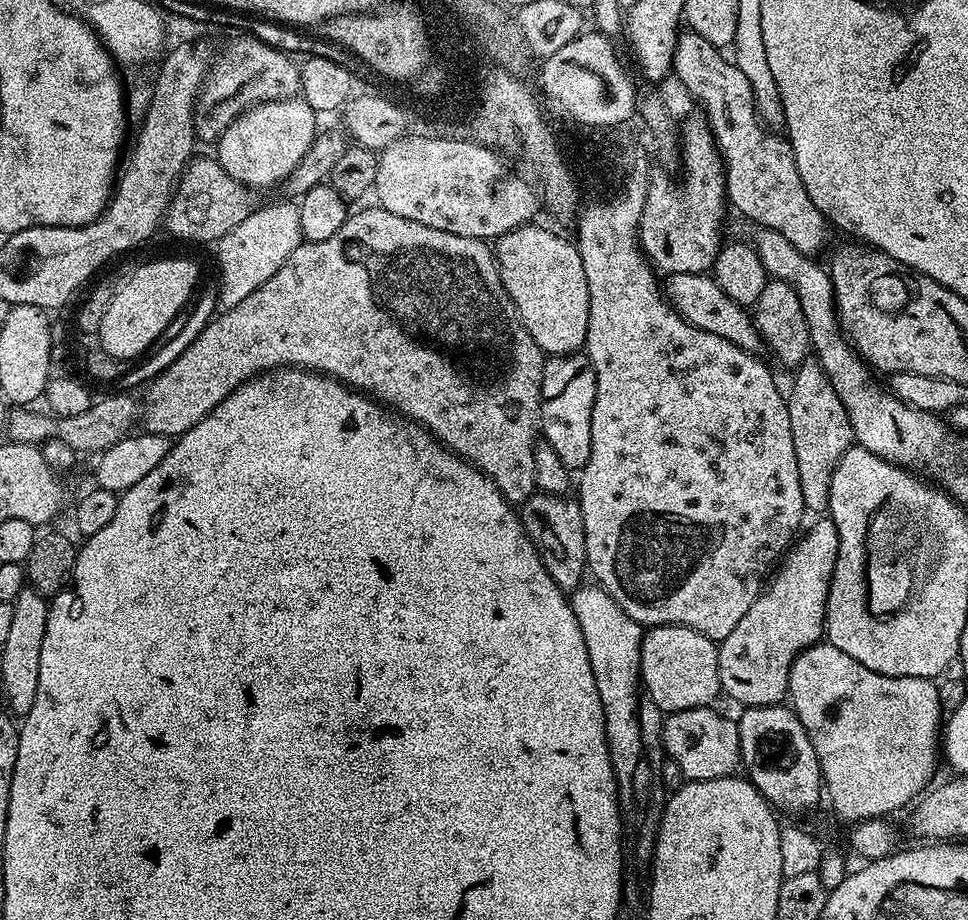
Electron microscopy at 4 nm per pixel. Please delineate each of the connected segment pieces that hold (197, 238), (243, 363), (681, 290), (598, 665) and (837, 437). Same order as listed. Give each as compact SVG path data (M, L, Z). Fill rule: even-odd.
M197 155L180 176L180 182L172 193L168 212L164 216L163 227L168 228L169 234L180 240L211 245L222 239L230 230L234 230L238 222L251 214L254 207L251 195L253 196L253 193L248 185L230 178L219 160L207 160L206 157Z
M371 207L364 208L361 212L353 211L348 221L335 234L330 234L330 238L322 238L322 242L301 242L294 250L294 254L290 254L290 258L282 262L274 278L262 282L262 286L258 286L254 294L242 298L238 306L223 309L219 313L221 316L213 315L202 334L198 334L198 338L194 338L194 342L190 342L190 346L186 346L186 350L182 350L182 354L174 358L171 366L147 385L148 393L145 394L144 400L142 396L143 431L169 438L178 437L195 424L201 424L202 418L206 418L206 414L210 414L210 410L214 410L218 402L225 400L237 386L245 384L253 376L278 368L303 368L310 372L320 372L324 376L332 376L341 384L347 384L348 387L363 392L365 396L395 410L399 415L421 424L444 447L474 465L479 472L489 476L494 486L498 486L501 494L508 499L509 504L523 504L526 498L530 498L533 492L537 491L534 450L538 443L540 383L546 356L540 351L538 342L530 338L526 326L522 326L518 310L500 277L500 268L496 265L493 249L485 241L450 234L446 230L434 230L434 226L410 222L410 218L390 214L390 210L385 208Z
M695 272L694 274L674 274L667 277L662 292L667 303L685 322L694 328L701 328L710 334L718 334L718 338L726 338L726 342L734 342L746 354L761 351L762 341L760 332L756 328L753 317L746 313L745 305L734 302L722 286L708 274Z
M584 582L579 588L571 589L570 603L578 618L578 626L582 626L582 638L586 638L586 654L590 658L590 670L594 670L594 678L598 686L598 698L602 698L606 742L610 750L612 769L616 775L616 790L620 798L620 807L628 810L628 807L633 807L634 804L632 775L634 770L638 770L644 755L642 734L639 732L639 700L642 692L640 647L644 641L646 628L634 618L630 618L630 614L626 614L626 610L622 610L622 606L618 606L618 602L614 602L610 593L595 582Z
M814 354L797 365L795 378L788 396L786 414L790 432L790 450L798 461L798 478L801 483L805 509L812 514L828 510L830 481L842 454L855 445L855 429L838 393L830 385L828 372Z

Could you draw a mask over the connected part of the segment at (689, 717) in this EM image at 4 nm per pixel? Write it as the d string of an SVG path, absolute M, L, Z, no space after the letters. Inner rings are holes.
M709 706L673 712L664 721L663 746L667 759L682 766L685 781L722 778L733 775L741 767L736 720L714 709Z

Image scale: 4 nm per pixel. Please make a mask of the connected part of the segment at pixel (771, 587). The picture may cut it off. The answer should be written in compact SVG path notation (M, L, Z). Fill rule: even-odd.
M831 518L813 520L816 521L809 528L807 525L799 539L784 553L758 599L750 606L750 610L746 610L742 622L738 622L738 626L734 626L734 630L730 630L730 634L726 634L726 638L719 641L720 686L725 693L729 692L740 706L753 708L781 703L788 695L788 675L796 655L803 648L821 643L825 635L826 602L834 574L834 562L838 560L838 530Z

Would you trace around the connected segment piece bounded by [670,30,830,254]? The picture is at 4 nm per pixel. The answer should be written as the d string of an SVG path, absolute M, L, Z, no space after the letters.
M684 30L674 41L670 68L673 73L676 71L681 86L700 103L699 111L707 120L716 144L720 147L720 156L724 159L724 190L727 203L731 207L733 204L742 215L749 216L754 222L753 225L778 230L778 234L782 234L782 238L787 238L798 251L805 254L817 254L816 252L822 251L824 247L825 249L829 247L829 222L818 210L818 206L810 202L810 194L806 194L806 186L802 186L802 178L794 162L792 145L783 135L775 136L774 133L764 129L767 127L756 112L754 96L746 74L742 74L742 70L738 70L738 66L729 57L727 60L724 55L721 49L706 42L702 34Z

